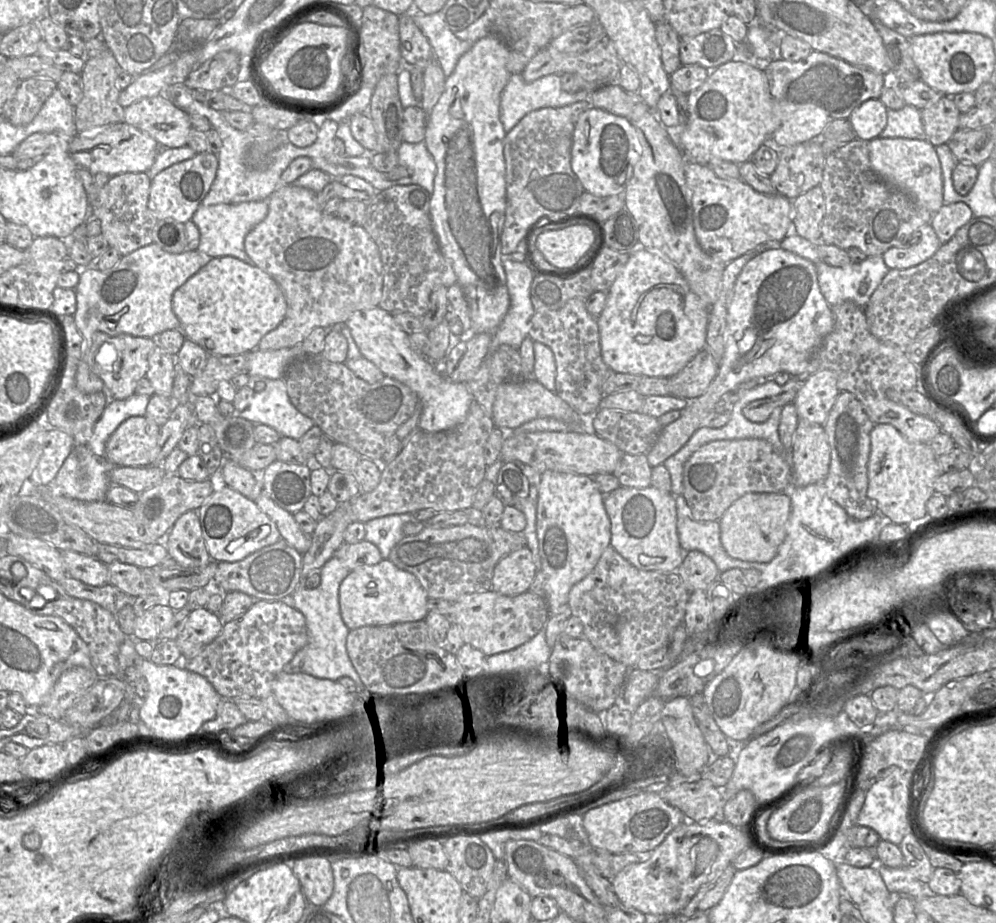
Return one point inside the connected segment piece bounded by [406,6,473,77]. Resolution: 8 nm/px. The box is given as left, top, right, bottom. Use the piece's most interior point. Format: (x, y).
(448, 49)

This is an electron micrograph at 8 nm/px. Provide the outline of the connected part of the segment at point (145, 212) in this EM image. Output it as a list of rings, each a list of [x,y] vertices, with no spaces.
[[[78,167],[77,175],[86,191],[90,211],[100,221],[101,234],[110,248],[116,249],[123,257],[153,243],[153,231],[159,220],[148,207],[151,179],[146,173],[118,174],[101,189],[96,187],[94,175],[87,169]]]

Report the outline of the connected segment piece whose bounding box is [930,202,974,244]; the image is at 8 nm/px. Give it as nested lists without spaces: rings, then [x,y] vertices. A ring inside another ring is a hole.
[[[964,202],[944,204],[933,214],[930,224],[941,244],[948,242],[962,226],[973,218],[971,208]]]

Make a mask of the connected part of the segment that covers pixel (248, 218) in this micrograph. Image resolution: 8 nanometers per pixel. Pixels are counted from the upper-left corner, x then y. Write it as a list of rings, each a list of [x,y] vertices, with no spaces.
[[[268,200],[242,202],[238,204],[216,204],[203,206],[200,204],[192,221],[200,232],[199,252],[206,253],[211,258],[232,256],[241,261],[254,265],[244,249],[246,235],[260,222],[268,213]]]

